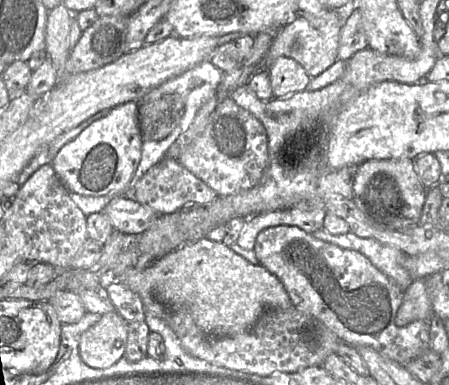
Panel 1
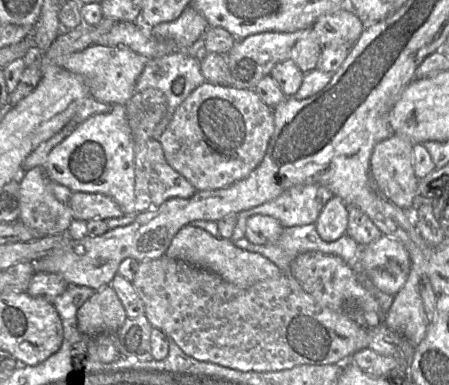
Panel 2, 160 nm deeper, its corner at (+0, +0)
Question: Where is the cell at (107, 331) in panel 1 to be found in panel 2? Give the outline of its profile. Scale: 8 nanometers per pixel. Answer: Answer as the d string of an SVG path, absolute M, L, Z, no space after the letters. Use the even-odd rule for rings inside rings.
M111 286L95 292L78 311L78 328L89 338L117 333L127 320L124 306Z

